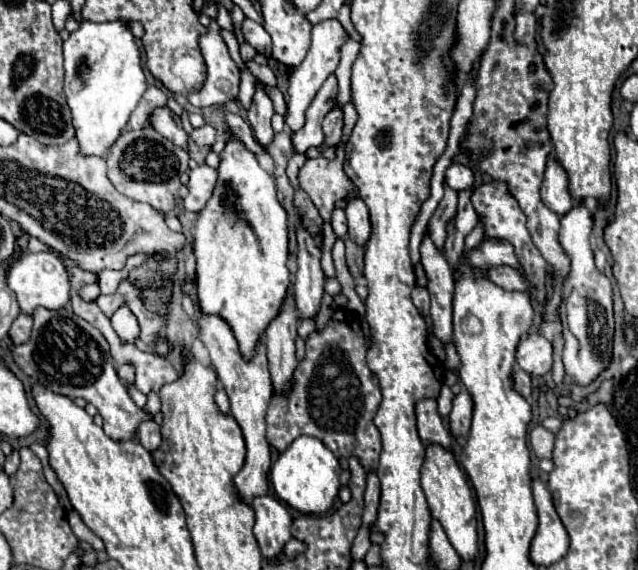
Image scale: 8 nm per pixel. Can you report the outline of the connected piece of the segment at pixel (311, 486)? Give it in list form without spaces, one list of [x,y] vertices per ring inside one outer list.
[[[302,435],[298,439],[292,441],[292,445],[280,453],[280,457],[276,459],[276,463],[272,465],[270,471],[270,481],[274,485],[276,495],[288,503],[292,509],[298,509],[302,513],[324,513],[332,507],[336,495],[338,495],[338,487],[340,487],[340,463],[336,459],[336,455],[316,437],[308,437]]]

